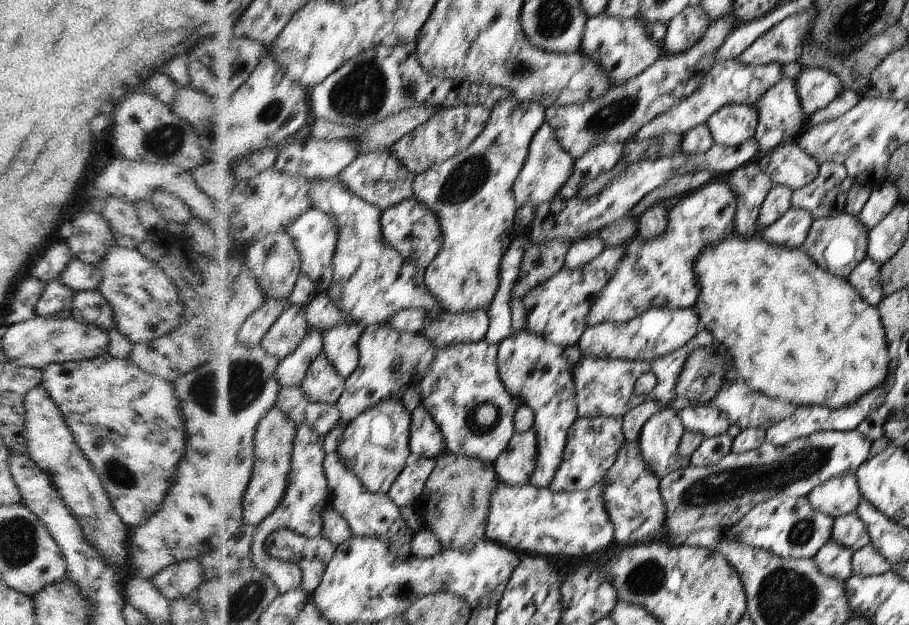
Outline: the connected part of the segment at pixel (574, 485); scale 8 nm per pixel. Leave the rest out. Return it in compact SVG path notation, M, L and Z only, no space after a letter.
M578 416L569 429L563 462L550 489L563 492L590 489L596 482L602 481L608 470L614 465L624 442L626 441L623 436L622 417Z

